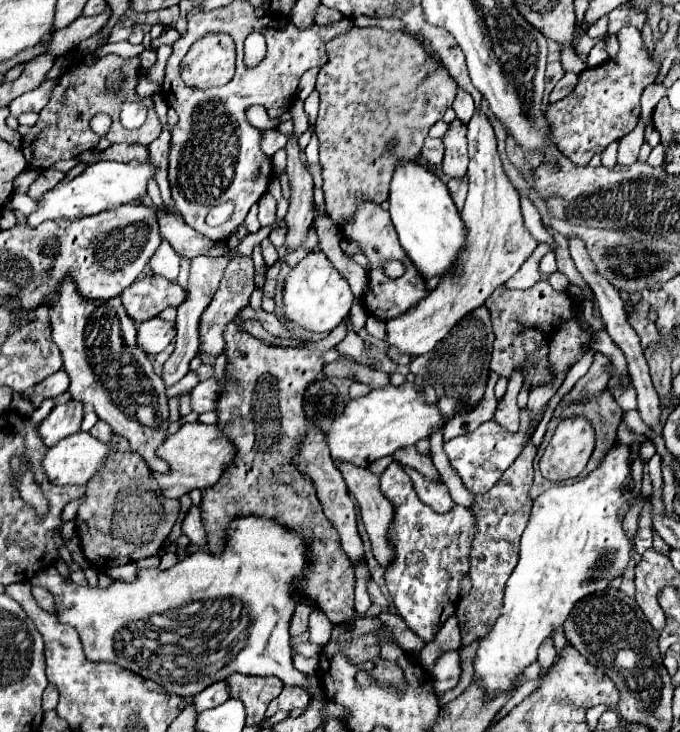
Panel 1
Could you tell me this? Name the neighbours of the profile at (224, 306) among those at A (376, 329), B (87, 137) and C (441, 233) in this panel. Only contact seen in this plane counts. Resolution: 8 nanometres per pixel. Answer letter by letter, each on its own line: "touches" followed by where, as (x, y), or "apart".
A: apart
B: apart
C: apart

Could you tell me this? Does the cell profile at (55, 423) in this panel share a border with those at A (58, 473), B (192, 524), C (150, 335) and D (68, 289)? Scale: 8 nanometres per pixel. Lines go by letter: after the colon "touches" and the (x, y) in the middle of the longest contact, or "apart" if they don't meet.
A: touches (64, 437)
B: apart
C: apart
D: touches (78, 401)

